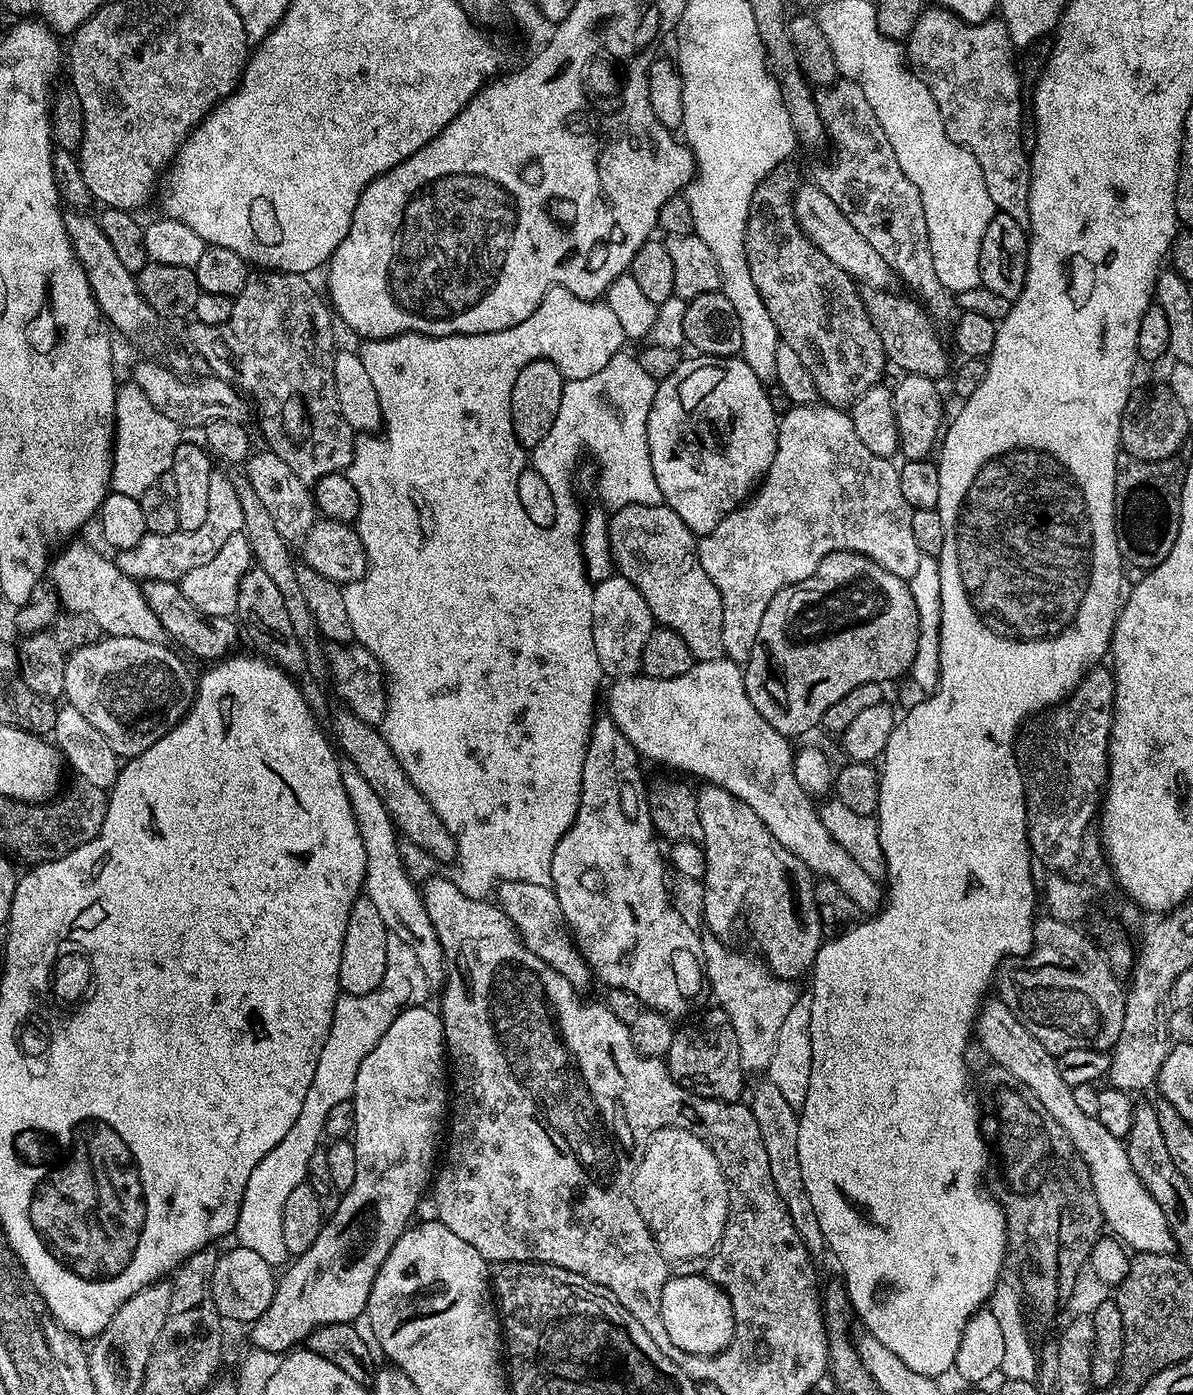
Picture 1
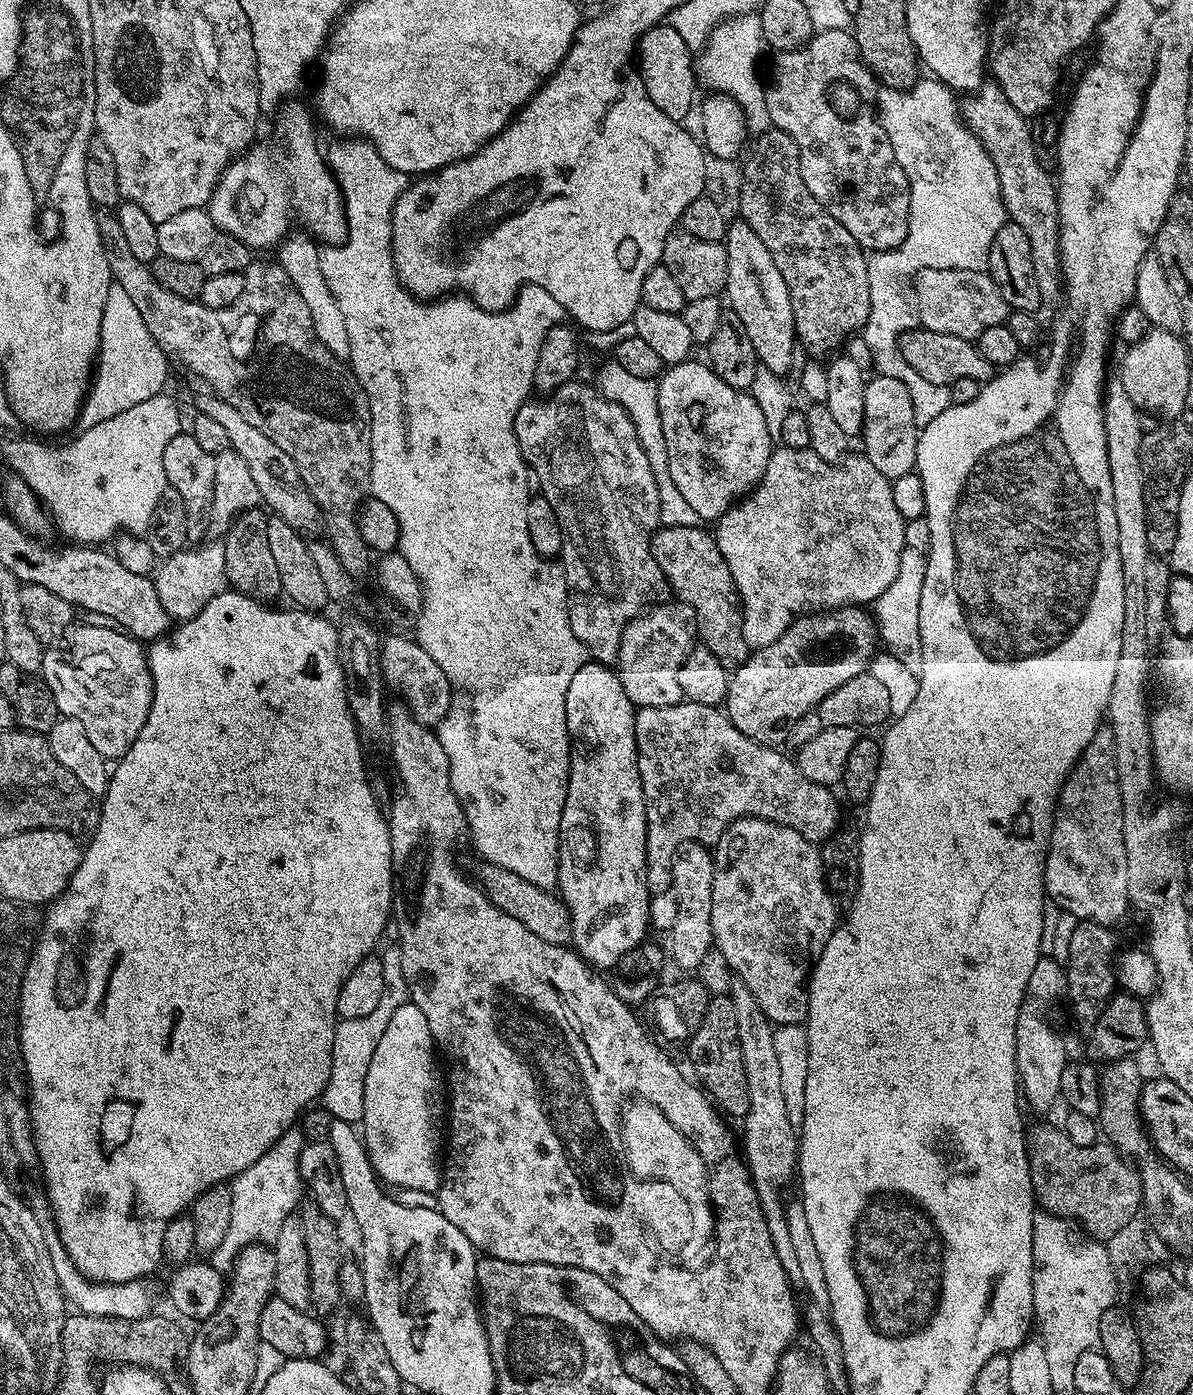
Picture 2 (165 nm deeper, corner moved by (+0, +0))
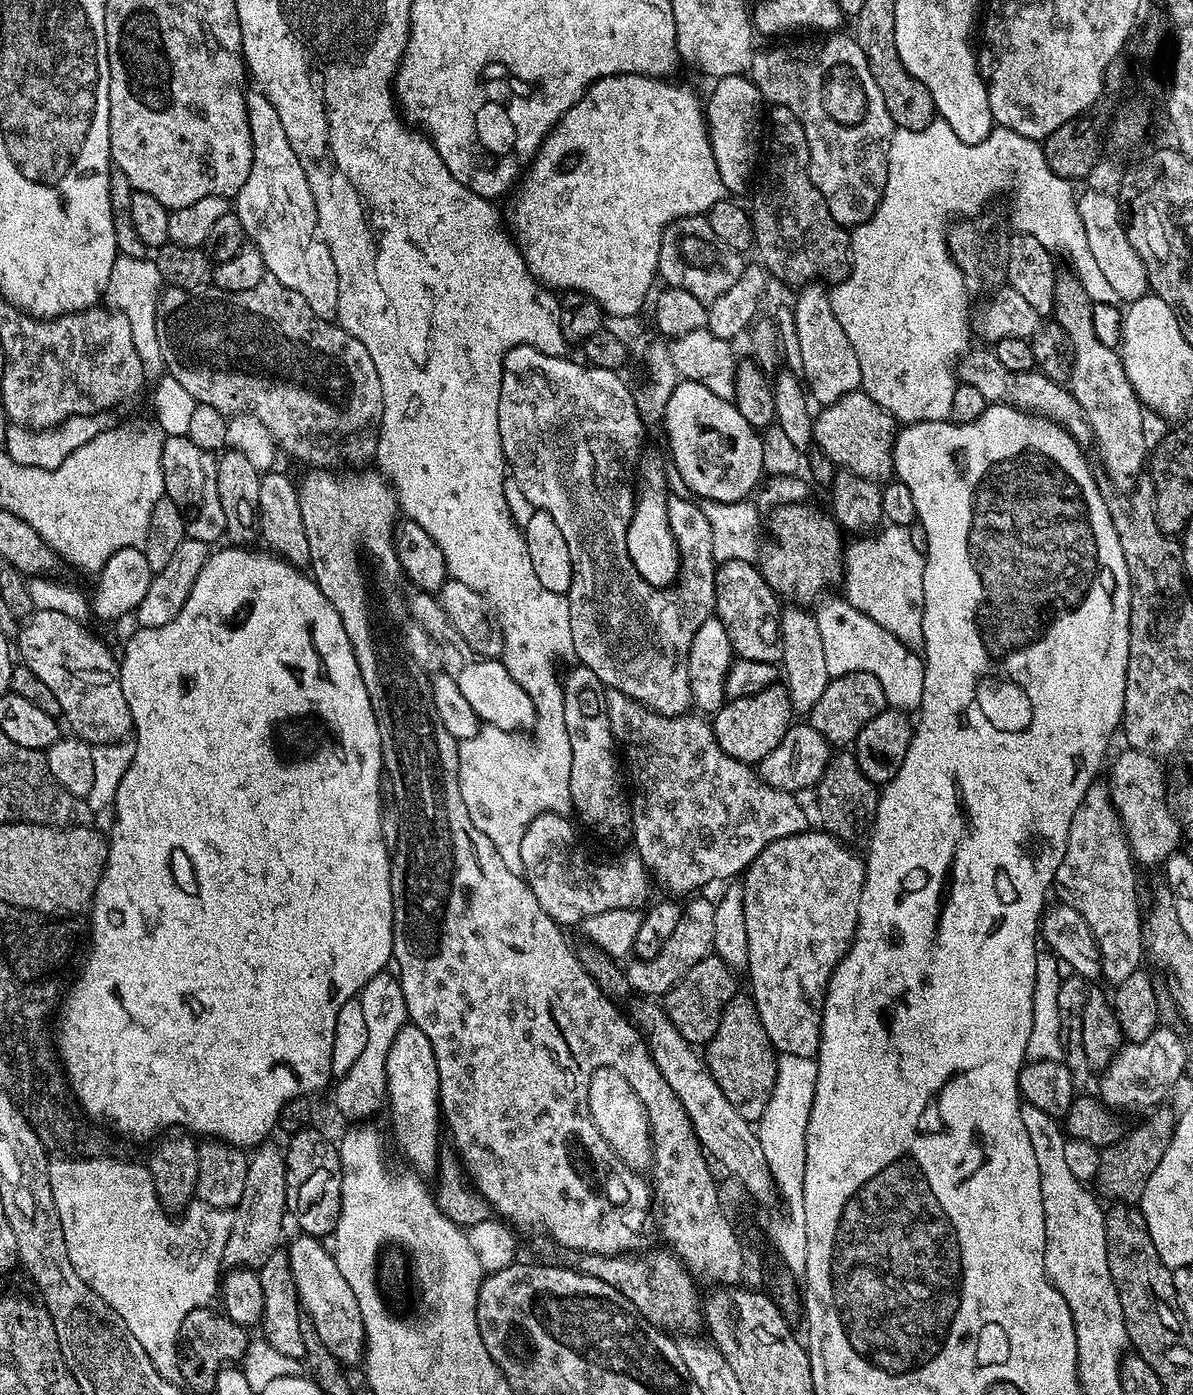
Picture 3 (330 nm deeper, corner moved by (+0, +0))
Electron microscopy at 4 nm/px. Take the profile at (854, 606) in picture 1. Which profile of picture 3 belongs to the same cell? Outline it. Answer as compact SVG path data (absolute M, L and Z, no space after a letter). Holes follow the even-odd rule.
M784 686L767 688L750 698L728 700L710 720L718 746L730 754L730 758L741 760L749 766L759 765L760 760L766 758L766 754L770 754L770 750L774 750L774 746L778 746L778 742L782 742L788 733L794 716L791 707L788 689Z

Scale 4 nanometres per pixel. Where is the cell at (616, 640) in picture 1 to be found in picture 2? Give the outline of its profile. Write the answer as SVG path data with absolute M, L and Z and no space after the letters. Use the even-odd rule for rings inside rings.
M661 602L641 612L624 627L620 635L614 671L622 682L622 690L626 690L626 698L630 698L630 702L635 704L637 709L674 706L685 699L684 691L680 685L680 667L698 640L696 615L689 604L667 603Z

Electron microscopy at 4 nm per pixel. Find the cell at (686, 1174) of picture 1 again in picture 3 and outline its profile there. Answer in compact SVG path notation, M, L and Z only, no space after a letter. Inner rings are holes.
M599 1068L587 1080L588 1108L587 1115L591 1116L594 1126L602 1134L602 1138L611 1140L611 1146L620 1160L626 1162L634 1172L645 1171L654 1153L654 1138L652 1122L641 1099L634 1092L630 1082L613 1068Z

